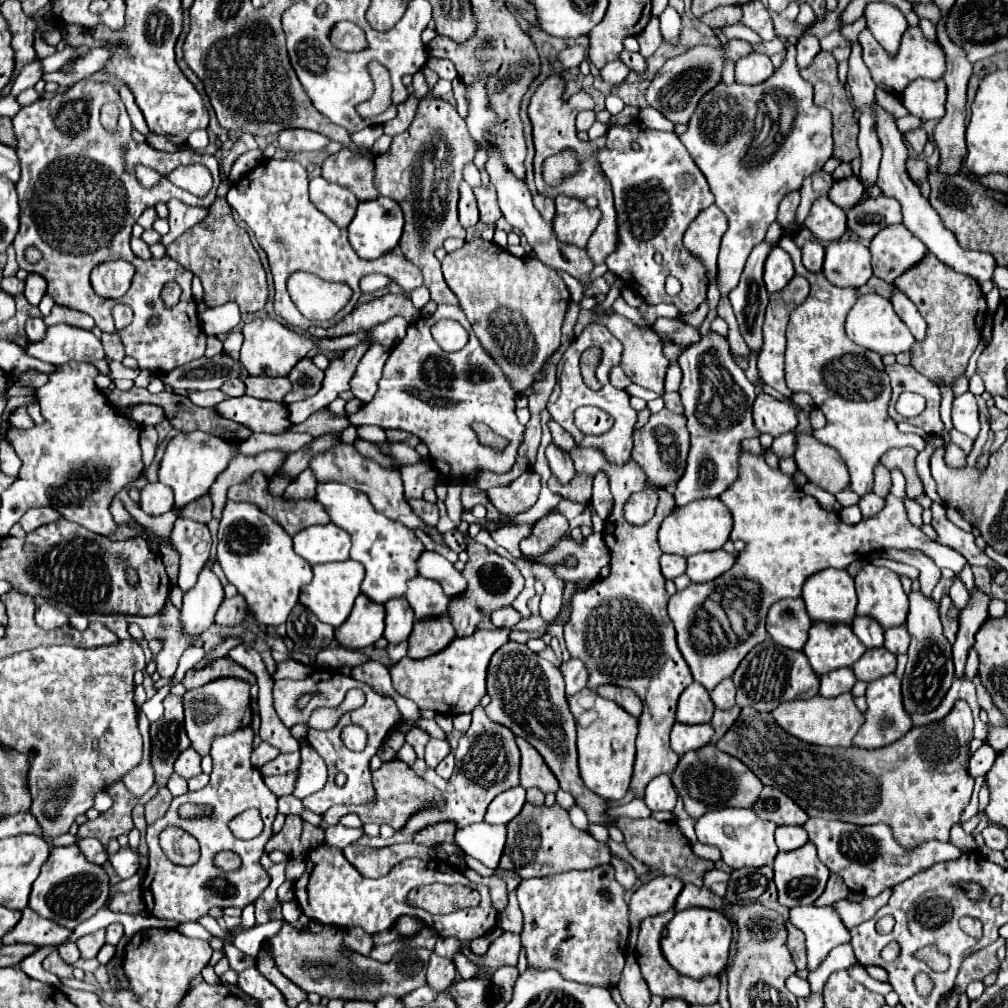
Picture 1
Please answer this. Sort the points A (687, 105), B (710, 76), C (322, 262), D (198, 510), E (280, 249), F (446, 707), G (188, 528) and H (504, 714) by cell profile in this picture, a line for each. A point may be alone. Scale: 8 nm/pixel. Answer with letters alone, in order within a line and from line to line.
A B
C E
D
F
G
H

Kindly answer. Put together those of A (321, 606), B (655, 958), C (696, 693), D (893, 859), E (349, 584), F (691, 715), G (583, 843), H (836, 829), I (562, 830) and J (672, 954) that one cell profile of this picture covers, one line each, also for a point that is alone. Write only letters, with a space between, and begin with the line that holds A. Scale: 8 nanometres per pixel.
A E
B
C F
D H
G I
J

